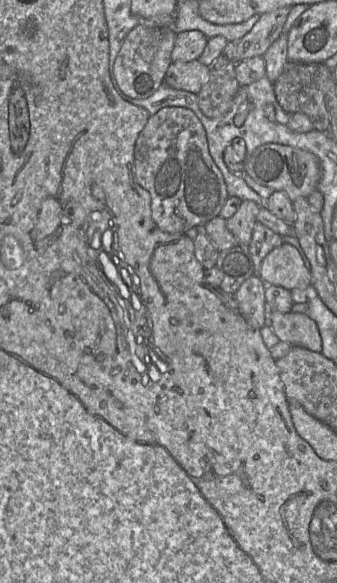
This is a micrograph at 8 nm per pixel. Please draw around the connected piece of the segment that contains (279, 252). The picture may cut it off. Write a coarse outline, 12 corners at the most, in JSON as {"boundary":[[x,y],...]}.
{"boundary":[[283,243],[262,262],[260,278],[290,291],[311,285],[297,248]]}

